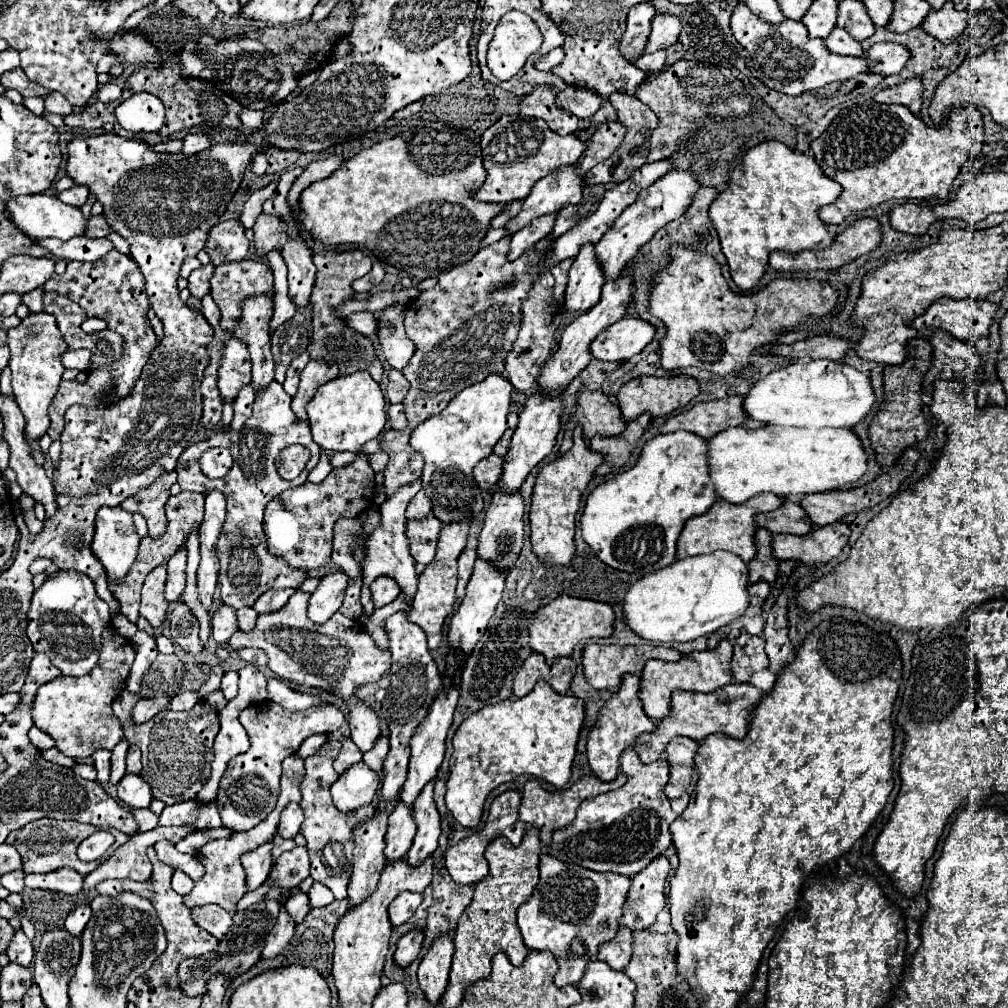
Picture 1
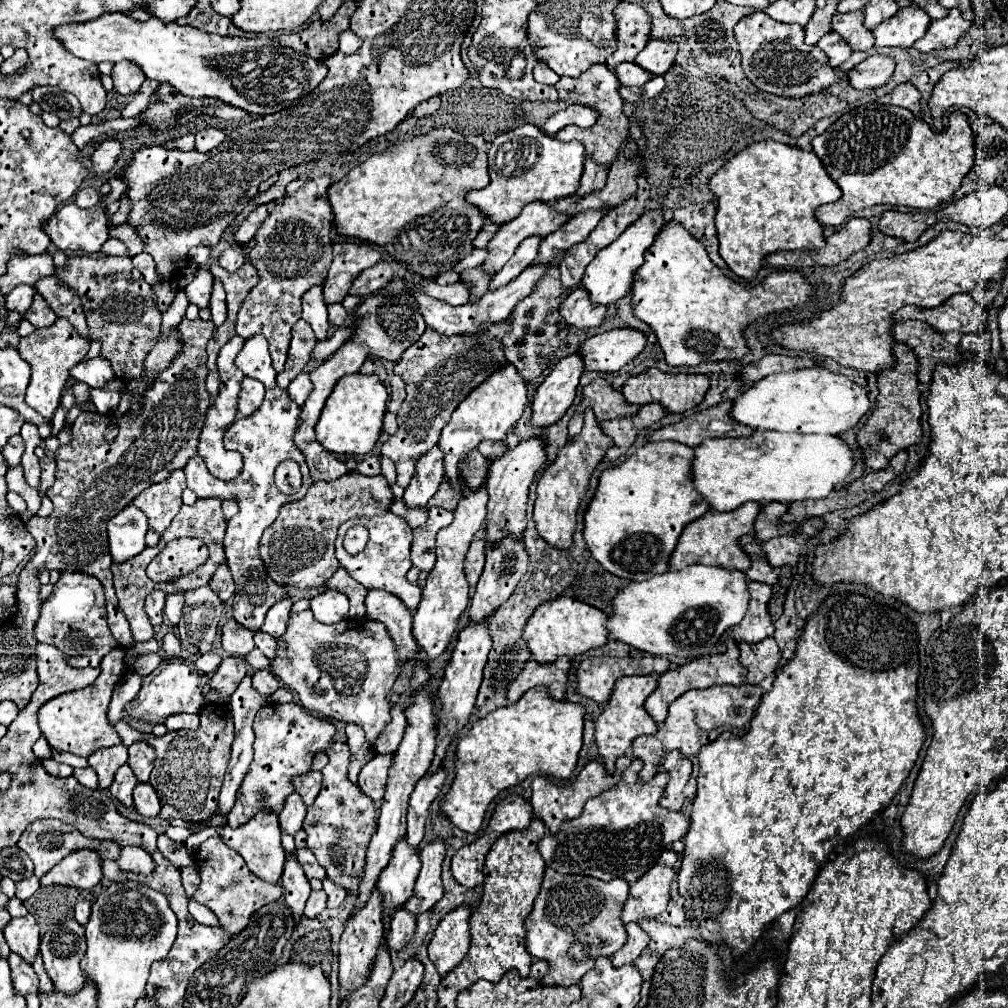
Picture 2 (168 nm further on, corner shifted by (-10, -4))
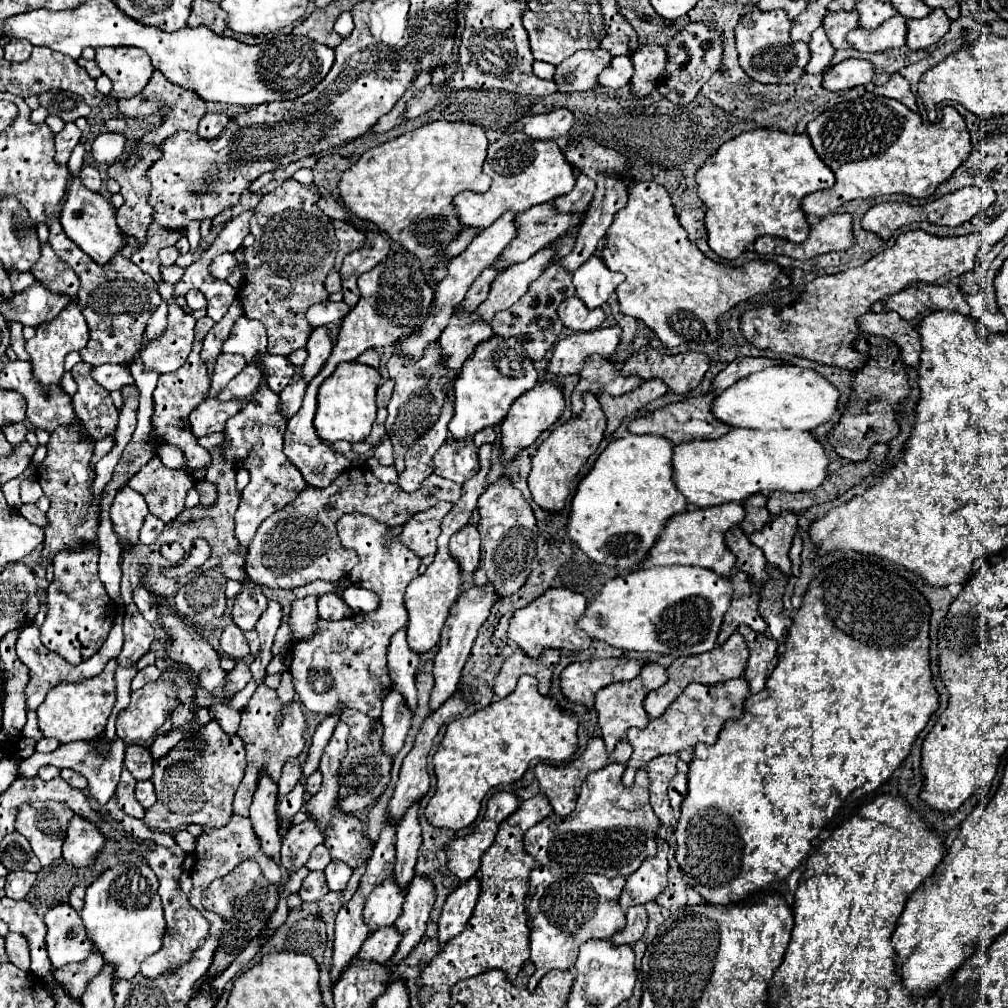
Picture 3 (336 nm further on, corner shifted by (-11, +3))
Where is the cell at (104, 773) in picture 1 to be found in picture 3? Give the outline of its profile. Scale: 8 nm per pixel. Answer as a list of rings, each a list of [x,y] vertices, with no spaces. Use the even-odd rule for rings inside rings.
[[[117,737],[113,743],[109,743],[107,747],[107,757],[99,757],[97,755],[97,749],[105,745],[107,739],[101,739],[99,743],[95,745],[89,745],[87,741],[75,741],[75,743],[65,743],[65,745],[59,745],[53,753],[33,753],[29,759],[23,759],[21,765],[19,765],[19,777],[35,777],[37,775],[37,769],[43,767],[43,765],[55,765],[55,767],[69,767],[77,773],[81,773],[87,783],[89,783],[89,795],[95,797],[101,805],[105,805],[115,789],[117,789],[117,783],[119,783],[119,775],[121,775],[121,769],[123,769],[123,757],[125,757],[125,743]]]

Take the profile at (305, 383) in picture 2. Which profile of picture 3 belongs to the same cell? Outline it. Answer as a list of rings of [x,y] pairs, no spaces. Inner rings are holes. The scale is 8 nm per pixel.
[[[293,379],[281,393],[279,393],[279,397],[281,397],[281,413],[287,417],[287,419],[291,419],[299,409],[301,409],[301,403],[303,403],[303,395],[305,395],[305,387],[307,385],[303,385],[303,381],[301,379]]]

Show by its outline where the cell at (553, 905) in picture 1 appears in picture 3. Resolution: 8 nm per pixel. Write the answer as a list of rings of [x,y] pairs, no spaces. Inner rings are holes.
[[[535,867],[529,875],[527,915],[529,915],[529,949],[535,973],[529,979],[529,991],[533,993],[541,977],[551,969],[573,969],[579,945],[587,939],[611,939],[625,925],[625,913],[619,905],[619,895],[625,887],[623,877],[607,879],[603,875],[553,875],[547,867]]]

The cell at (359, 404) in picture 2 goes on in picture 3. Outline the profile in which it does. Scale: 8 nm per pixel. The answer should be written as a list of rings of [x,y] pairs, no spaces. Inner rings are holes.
[[[357,361],[339,363],[337,369],[323,381],[317,393],[317,413],[313,425],[317,435],[325,443],[333,443],[337,439],[345,439],[349,443],[363,441],[371,433],[371,425],[375,421],[375,391],[381,383],[381,375],[377,369],[361,365]]]

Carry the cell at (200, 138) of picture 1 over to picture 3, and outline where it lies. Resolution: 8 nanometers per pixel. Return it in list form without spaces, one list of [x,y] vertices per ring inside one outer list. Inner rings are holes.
[[[205,113],[205,115],[201,117],[201,121],[199,121],[197,133],[199,133],[203,139],[213,139],[213,137],[217,137],[217,135],[225,129],[227,121],[229,121],[229,117],[223,115],[223,113]]]

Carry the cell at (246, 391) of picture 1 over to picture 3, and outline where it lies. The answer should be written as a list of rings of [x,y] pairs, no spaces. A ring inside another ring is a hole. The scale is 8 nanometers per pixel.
[[[247,365],[235,379],[229,381],[229,385],[217,395],[219,401],[231,401],[231,399],[247,399],[257,391],[261,383],[261,371],[257,365]]]

